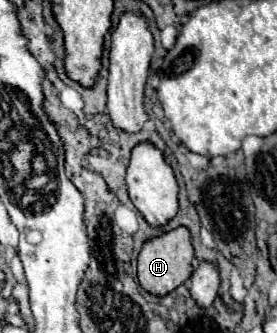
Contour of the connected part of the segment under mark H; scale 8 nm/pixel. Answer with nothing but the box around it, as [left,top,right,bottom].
[138,226,194,296]

